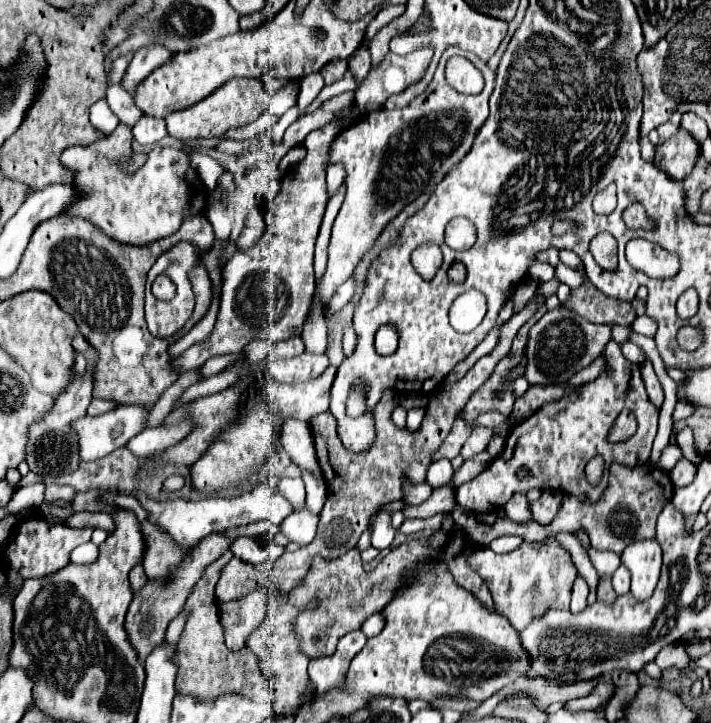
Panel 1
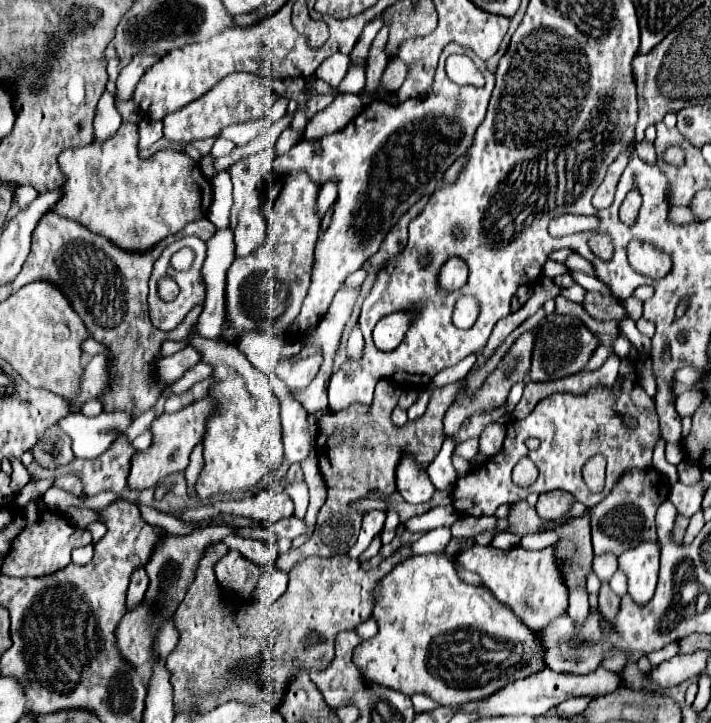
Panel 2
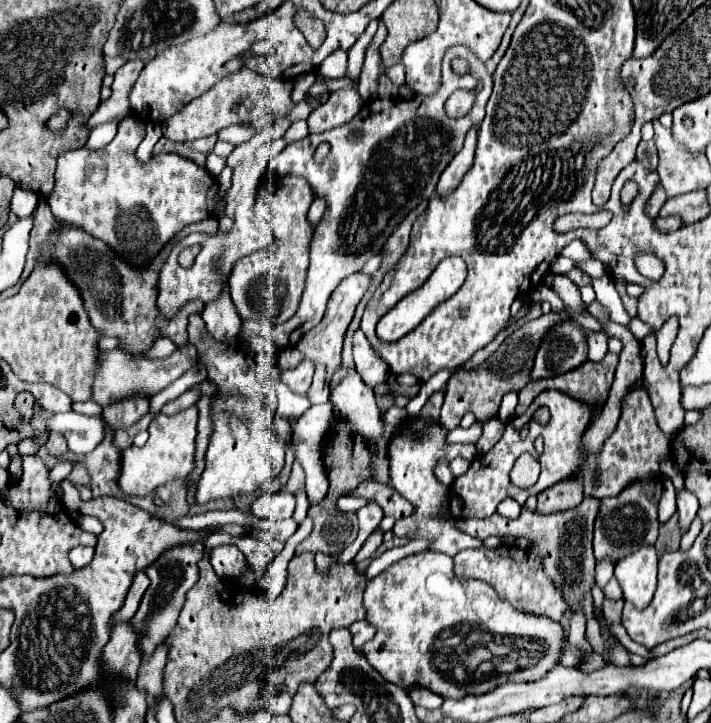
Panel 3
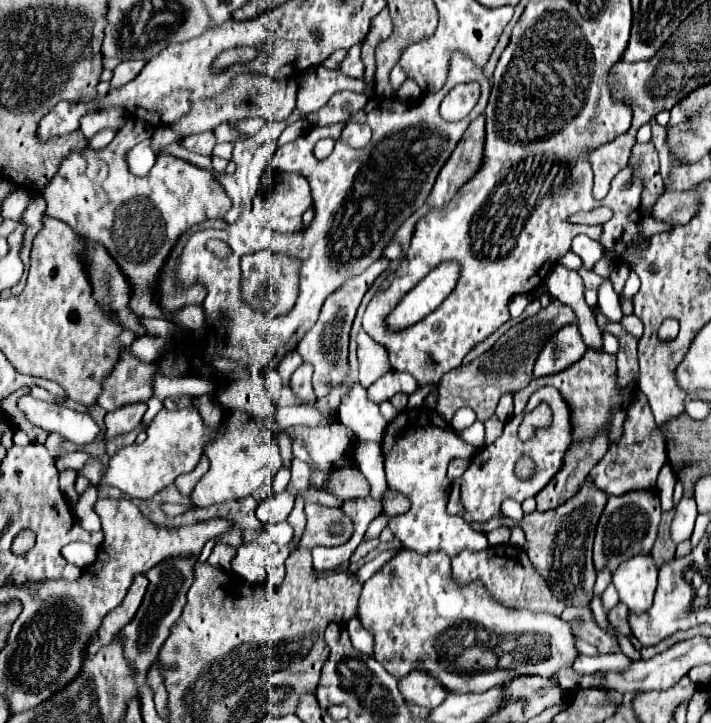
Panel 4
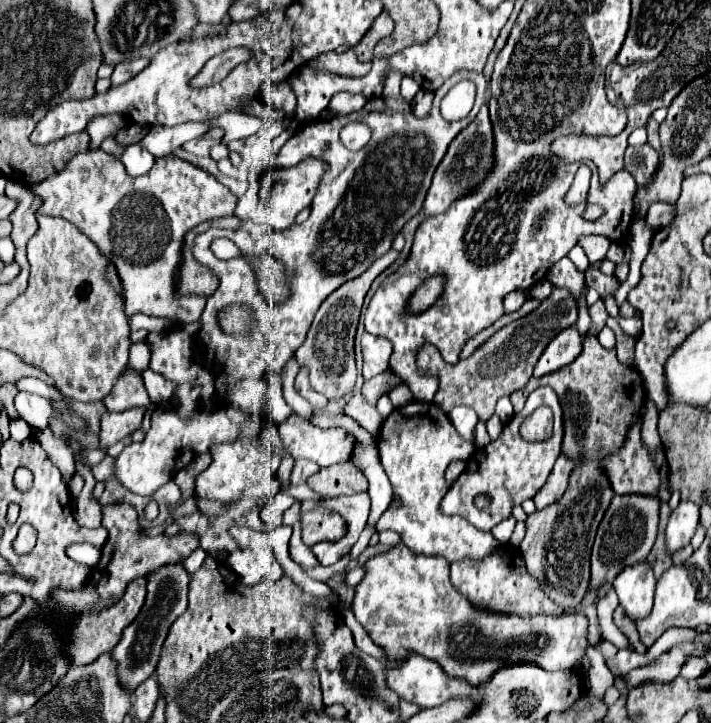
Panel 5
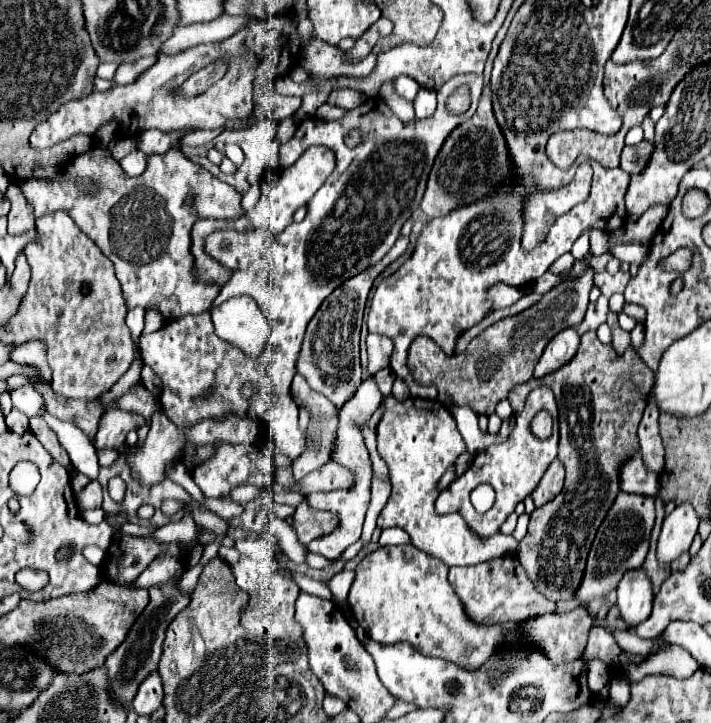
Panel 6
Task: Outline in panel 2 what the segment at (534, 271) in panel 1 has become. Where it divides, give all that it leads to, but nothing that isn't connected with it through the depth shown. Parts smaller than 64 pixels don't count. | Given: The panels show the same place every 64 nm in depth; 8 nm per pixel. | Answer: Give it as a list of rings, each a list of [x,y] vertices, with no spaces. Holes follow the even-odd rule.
[[[548,260],[548,262],[542,266],[542,274],[544,274],[546,278],[556,278],[556,276],[560,276],[560,274],[566,274],[566,266],[560,264],[560,262]]]

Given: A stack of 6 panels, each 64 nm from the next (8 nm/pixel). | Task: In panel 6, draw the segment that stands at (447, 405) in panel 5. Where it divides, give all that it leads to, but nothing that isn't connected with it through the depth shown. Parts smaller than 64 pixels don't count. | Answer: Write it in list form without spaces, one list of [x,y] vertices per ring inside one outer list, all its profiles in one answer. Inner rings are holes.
[[[588,268],[578,280],[560,282],[532,308],[490,326],[484,334],[472,340],[464,354],[454,354],[448,358],[430,338],[416,338],[408,356],[408,366],[414,380],[418,384],[434,384],[438,388],[438,400],[444,406],[470,406],[480,416],[494,414],[496,404],[508,398],[510,388],[532,378],[534,366],[546,344],[560,330],[578,326],[584,320],[588,294],[594,286],[592,274],[594,272]]]

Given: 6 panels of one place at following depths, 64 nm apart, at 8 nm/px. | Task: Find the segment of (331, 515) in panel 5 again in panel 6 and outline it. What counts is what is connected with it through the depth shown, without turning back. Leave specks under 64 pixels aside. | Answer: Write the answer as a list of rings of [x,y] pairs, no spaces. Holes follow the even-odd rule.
[[[305,498],[294,514],[294,530],[298,534],[298,540],[308,546],[312,540],[330,534],[330,530],[336,530],[338,526],[338,516],[332,512],[320,512],[308,506]]]

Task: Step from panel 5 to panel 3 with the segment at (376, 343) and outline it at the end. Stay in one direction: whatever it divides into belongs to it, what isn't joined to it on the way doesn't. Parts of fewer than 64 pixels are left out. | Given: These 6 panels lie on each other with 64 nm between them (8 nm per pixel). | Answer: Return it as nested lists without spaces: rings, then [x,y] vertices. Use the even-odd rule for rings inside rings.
[[[362,330],[354,332],[352,356],[354,356],[354,364],[356,364],[358,372],[370,386],[384,382],[386,376],[390,374],[388,366],[384,366],[384,362],[380,362],[380,358],[376,358],[376,352],[368,346],[368,340],[364,338]]]

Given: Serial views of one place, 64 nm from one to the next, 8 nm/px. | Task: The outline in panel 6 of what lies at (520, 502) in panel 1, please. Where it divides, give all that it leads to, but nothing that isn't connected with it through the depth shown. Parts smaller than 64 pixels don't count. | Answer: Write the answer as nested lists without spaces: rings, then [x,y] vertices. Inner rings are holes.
[[[586,332],[576,358],[572,358],[568,366],[562,366],[544,378],[530,378],[510,392],[508,400],[514,414],[522,412],[528,392],[538,386],[552,388],[558,402],[558,458],[566,466],[566,484],[556,500],[530,514],[528,534],[518,544],[518,556],[534,586],[548,600],[560,602],[574,598],[584,576],[596,530],[620,492],[620,462],[630,458],[638,448],[636,430],[654,386],[654,372],[644,366],[634,348],[628,348],[624,356],[618,356],[612,346],[606,346],[596,338],[596,332]],[[552,376],[562,380],[552,380]]]

